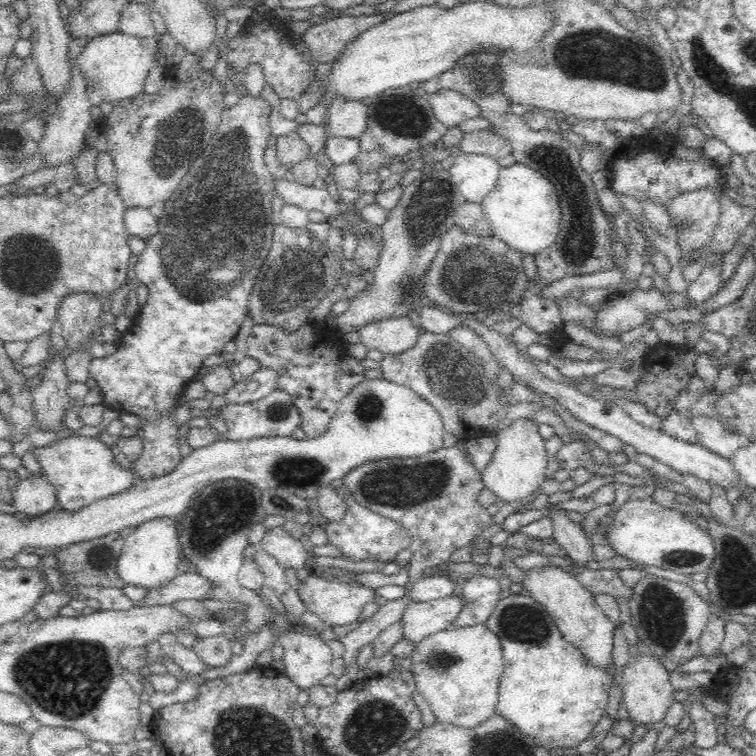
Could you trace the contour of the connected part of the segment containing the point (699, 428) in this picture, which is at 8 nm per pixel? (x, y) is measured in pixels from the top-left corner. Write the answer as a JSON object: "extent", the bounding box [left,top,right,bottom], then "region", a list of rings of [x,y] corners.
{"extent":[692,415,745,459],"region":[[[696,415],[692,420],[700,447],[730,459],[745,443],[743,437],[725,428],[718,418]]]}

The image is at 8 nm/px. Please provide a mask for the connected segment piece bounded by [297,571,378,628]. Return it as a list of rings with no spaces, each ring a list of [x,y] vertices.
[[[311,571],[305,582],[300,583],[297,589],[299,598],[303,601],[308,612],[314,612],[330,628],[332,626],[346,626],[360,618],[362,608],[372,602],[377,592],[370,586],[363,586],[355,581],[338,580],[338,578],[327,580],[327,578]]]

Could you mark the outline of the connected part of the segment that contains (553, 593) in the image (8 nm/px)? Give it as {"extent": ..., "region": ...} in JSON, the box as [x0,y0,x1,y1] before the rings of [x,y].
{"extent":[523,566,614,669],"region":[[[544,566],[525,571],[523,593],[542,605],[553,618],[562,636],[571,642],[586,660],[596,668],[607,669],[612,663],[612,638],[614,624],[596,604],[595,596],[572,575],[566,568]]]}

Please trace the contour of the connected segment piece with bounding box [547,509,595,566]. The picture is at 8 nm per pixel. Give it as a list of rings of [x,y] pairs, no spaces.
[[[564,509],[550,510],[547,521],[554,530],[552,538],[563,548],[567,558],[576,560],[579,566],[595,560],[590,539],[585,535],[581,525],[570,519],[569,512]]]

